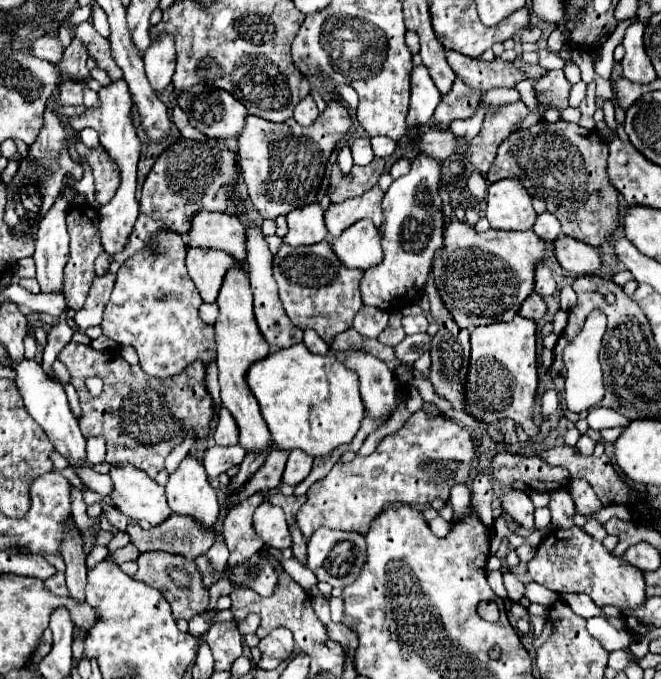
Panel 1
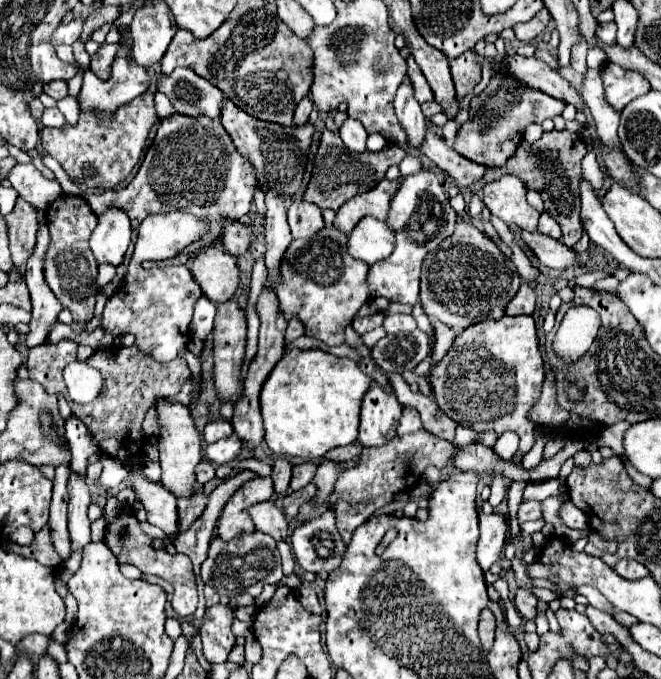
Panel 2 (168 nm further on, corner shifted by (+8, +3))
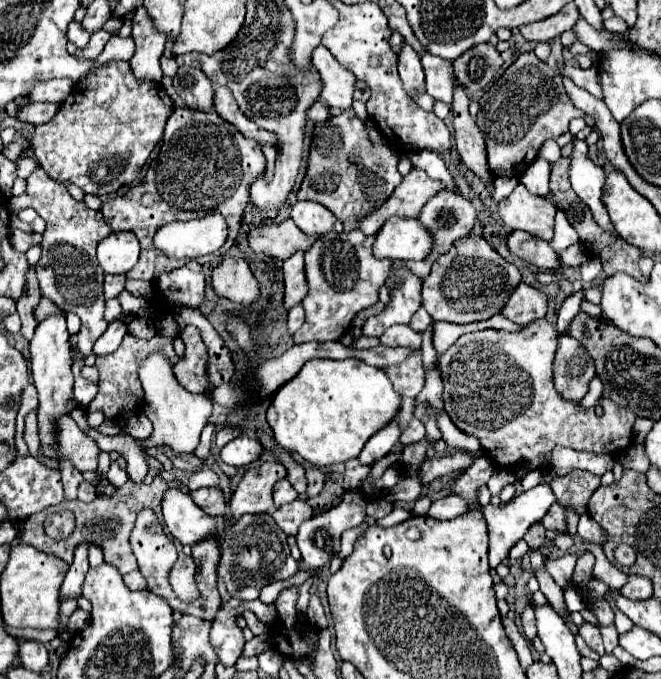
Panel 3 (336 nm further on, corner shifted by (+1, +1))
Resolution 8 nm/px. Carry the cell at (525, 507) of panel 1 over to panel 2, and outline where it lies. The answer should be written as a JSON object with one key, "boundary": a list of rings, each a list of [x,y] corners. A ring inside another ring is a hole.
{"boundary":[[[522,502],[518,508],[518,522],[526,520],[540,520],[542,518],[542,504],[540,502]]]}

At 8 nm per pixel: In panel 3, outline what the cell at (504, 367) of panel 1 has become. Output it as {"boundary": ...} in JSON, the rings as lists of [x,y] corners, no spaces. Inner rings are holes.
{"boundary":[[[545,318],[523,326],[519,332],[505,330],[479,330],[463,334],[443,356],[439,356],[439,372],[443,372],[443,402],[445,412],[453,424],[479,438],[481,446],[487,450],[489,458],[499,466],[531,466],[537,468],[543,460],[541,456],[553,446],[569,446],[573,450],[589,452],[617,452],[631,444],[635,414],[617,408],[611,400],[603,400],[603,414],[597,416],[595,410],[579,410],[575,402],[565,402],[553,388],[553,356],[557,348],[557,330]]]}

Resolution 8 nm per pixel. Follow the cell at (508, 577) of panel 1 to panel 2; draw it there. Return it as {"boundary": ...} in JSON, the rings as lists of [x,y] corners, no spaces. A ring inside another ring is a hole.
{"boundary":[[[520,588],[516,592],[514,604],[516,604],[516,608],[518,608],[522,618],[526,618],[526,620],[534,620],[536,618],[536,602],[538,602],[538,598],[530,590],[522,590]]]}

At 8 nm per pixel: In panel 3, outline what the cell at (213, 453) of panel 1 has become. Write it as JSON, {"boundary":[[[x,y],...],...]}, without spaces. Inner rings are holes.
{"boundary":[[[241,434],[239,438],[235,438],[223,446],[221,460],[229,466],[241,468],[241,466],[249,466],[251,462],[255,462],[261,456],[261,452],[263,452],[263,448],[257,440],[249,438],[247,434]]]}

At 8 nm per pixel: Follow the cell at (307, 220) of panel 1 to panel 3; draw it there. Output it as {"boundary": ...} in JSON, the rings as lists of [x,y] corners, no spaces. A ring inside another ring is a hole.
{"boundary":[[[297,202],[291,208],[291,218],[307,236],[321,236],[333,230],[333,214],[317,202]]]}

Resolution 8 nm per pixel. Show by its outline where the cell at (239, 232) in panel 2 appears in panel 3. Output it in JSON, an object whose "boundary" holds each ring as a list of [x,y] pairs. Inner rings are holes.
{"boundary":[[[285,220],[279,226],[253,228],[247,234],[247,240],[255,254],[285,260],[297,250],[307,250],[317,240],[317,236],[307,236],[295,226],[293,220]]]}

